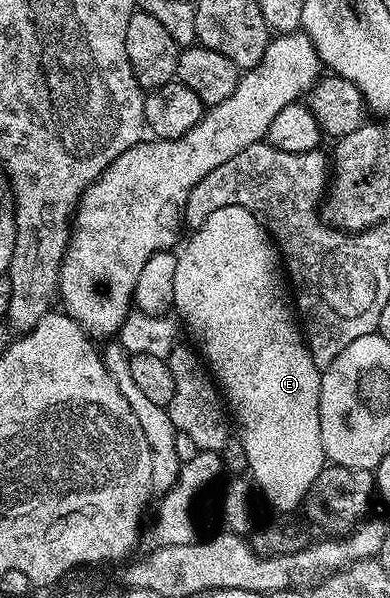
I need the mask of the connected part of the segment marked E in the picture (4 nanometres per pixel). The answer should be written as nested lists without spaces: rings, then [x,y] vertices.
[[[227,205],[223,209],[215,209],[215,213],[211,213],[211,217],[207,217],[207,221],[203,221],[203,225],[199,225],[192,232],[193,235],[189,240],[186,238],[184,240],[183,246],[176,252],[177,264],[175,265],[175,297],[173,298],[172,310],[175,312],[176,318],[180,320],[183,324],[184,330],[185,327],[187,330],[193,334],[192,342],[195,344],[196,350],[200,352],[203,356],[204,362],[207,364],[218,388],[223,392],[224,402],[227,404],[228,410],[231,412],[232,418],[235,420],[235,427],[241,430],[241,451],[245,454],[245,463],[249,466],[249,471],[253,474],[252,482],[255,484],[257,482],[257,487],[259,490],[265,494],[265,499],[274,507],[274,512],[277,513],[293,513],[293,510],[300,508],[305,501],[305,494],[311,489],[311,485],[315,481],[315,477],[319,477],[319,473],[327,466],[327,460],[325,457],[325,450],[323,449],[323,437],[321,436],[321,430],[319,429],[319,389],[321,388],[321,372],[322,368],[319,368],[315,365],[315,361],[311,361],[311,353],[309,352],[309,346],[305,343],[305,336],[303,334],[302,328],[299,326],[298,319],[299,316],[295,310],[295,304],[291,298],[290,288],[287,286],[287,277],[284,272],[281,272],[283,267],[283,260],[277,250],[277,244],[273,242],[273,236],[265,230],[265,226],[257,220],[256,214],[252,211],[248,211],[245,207],[236,207],[235,205]]]

